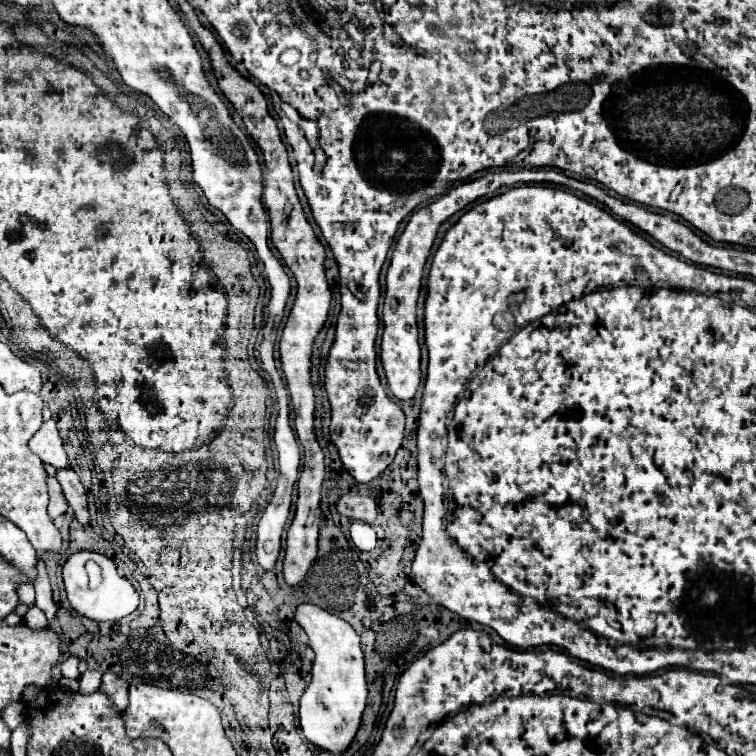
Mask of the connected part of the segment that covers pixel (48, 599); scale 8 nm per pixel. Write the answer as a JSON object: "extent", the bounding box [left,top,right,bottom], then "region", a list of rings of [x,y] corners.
{"extent":[34,558,56,624],"region":[[[38,558],[37,571],[37,580],[34,584],[36,593],[35,605],[43,610],[48,624],[50,624],[56,614],[56,605],[52,598],[52,588],[44,561],[40,558]]]}

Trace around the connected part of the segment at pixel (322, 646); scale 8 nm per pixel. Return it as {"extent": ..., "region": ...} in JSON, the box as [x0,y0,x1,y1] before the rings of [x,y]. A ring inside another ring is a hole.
{"extent":[295,604,367,752],"region":[[[315,604],[297,606],[295,620],[309,636],[309,646],[315,652],[311,684],[305,688],[299,706],[301,730],[315,746],[331,752],[343,752],[355,738],[367,702],[367,682],[359,636],[349,622]]]}

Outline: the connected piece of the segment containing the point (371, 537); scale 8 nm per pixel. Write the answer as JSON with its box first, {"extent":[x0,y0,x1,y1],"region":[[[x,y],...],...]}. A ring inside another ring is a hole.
{"extent":[349,520,377,550],"region":[[[355,520],[349,528],[351,540],[359,550],[373,550],[377,546],[377,534],[373,527],[360,520]]]}

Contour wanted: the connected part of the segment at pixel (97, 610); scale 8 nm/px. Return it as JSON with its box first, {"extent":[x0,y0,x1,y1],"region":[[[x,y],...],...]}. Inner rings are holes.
{"extent":[63,550,139,622],"region":[[[81,550],[71,554],[63,566],[63,584],[71,608],[95,622],[121,620],[131,612],[135,612],[139,606],[139,594],[135,592],[133,584],[125,576],[117,574],[117,566],[111,558],[99,552]]]}

